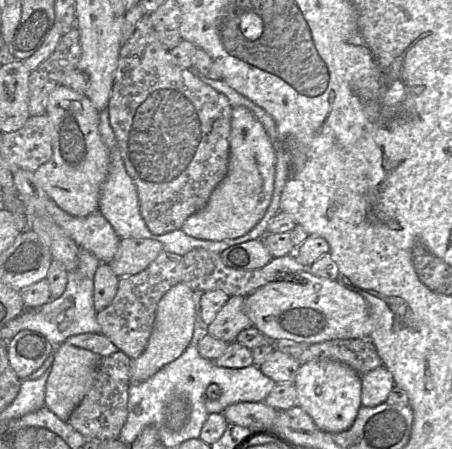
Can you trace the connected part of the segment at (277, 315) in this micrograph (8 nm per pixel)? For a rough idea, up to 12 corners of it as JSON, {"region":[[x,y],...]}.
{"region":[[309,269],[250,293],[269,339],[367,339],[365,298]]}

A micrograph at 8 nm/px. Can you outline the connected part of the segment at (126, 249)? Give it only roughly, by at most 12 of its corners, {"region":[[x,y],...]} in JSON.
{"region":[[122,238],[109,263],[119,277],[137,274],[162,252],[149,238]]}

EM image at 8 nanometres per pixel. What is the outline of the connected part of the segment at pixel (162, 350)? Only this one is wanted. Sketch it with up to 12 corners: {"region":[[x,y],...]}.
{"region":[[184,282],[158,302],[148,344],[130,360],[146,381],[191,341],[194,291]]}

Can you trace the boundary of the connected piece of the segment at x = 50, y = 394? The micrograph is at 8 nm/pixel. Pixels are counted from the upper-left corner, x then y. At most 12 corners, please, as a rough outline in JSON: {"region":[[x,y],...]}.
{"region":[[62,343],[45,406],[67,422],[89,391],[101,356]]}

